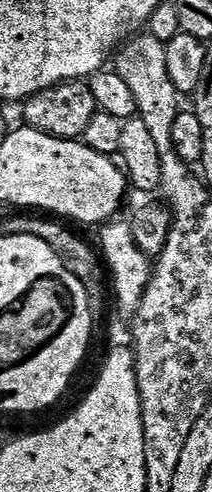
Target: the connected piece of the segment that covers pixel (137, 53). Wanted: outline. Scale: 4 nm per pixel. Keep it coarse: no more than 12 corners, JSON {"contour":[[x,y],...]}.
{"contour":[[136,33],[114,70],[134,93],[164,171],[187,164],[175,151],[182,110],[165,42]]}

